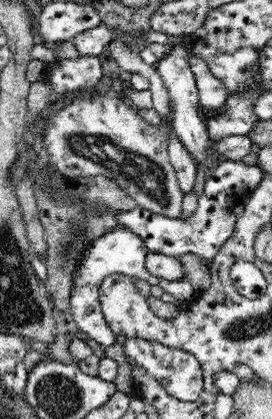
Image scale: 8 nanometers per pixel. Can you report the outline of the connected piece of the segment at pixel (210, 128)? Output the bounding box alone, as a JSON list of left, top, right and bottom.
[205,88,256,143]

